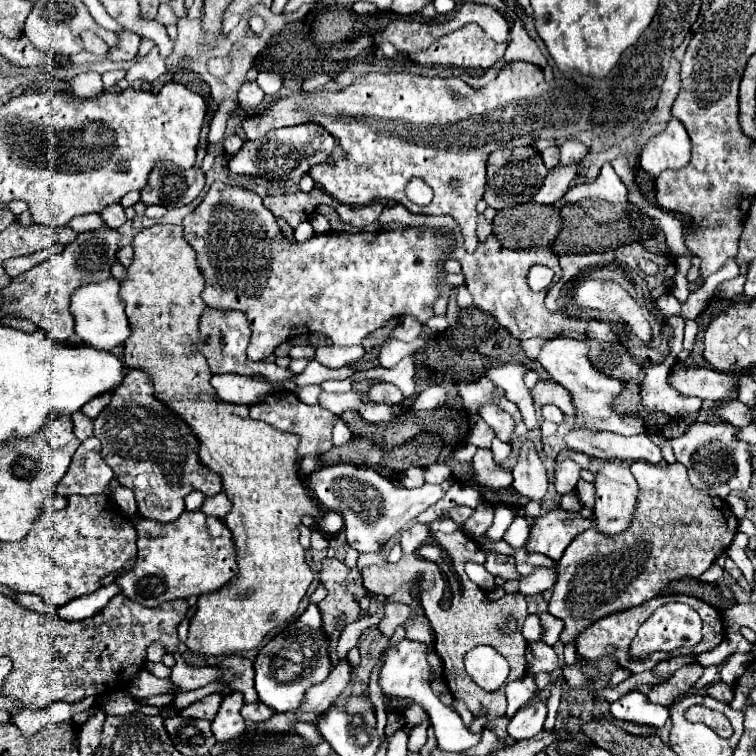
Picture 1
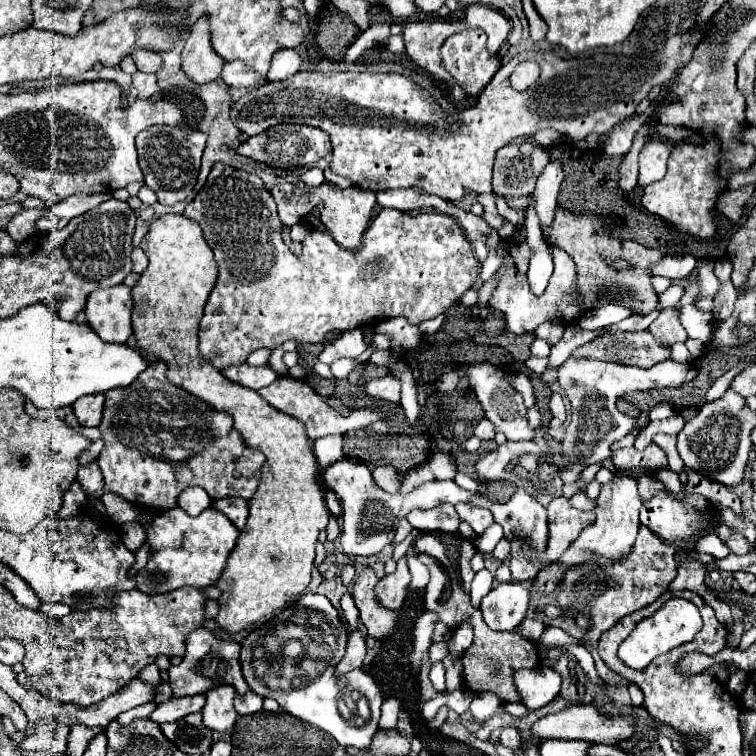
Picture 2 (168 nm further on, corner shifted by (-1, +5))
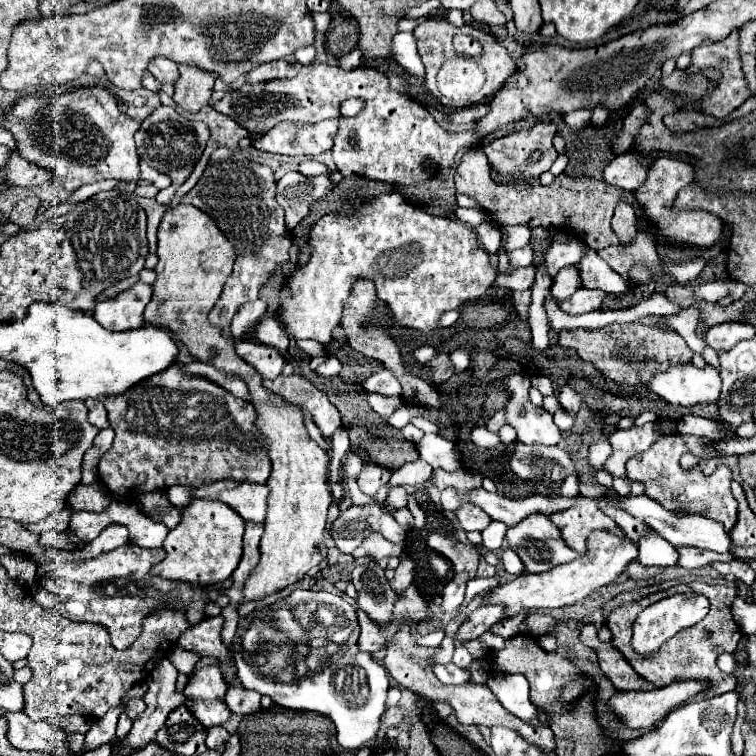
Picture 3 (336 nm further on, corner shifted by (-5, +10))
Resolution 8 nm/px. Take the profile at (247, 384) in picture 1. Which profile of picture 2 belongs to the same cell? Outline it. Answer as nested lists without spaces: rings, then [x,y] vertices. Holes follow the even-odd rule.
[[[247,361],[245,363],[239,363],[239,365],[233,365],[233,367],[225,367],[223,375],[227,379],[233,379],[235,383],[241,383],[249,389],[261,389],[261,387],[267,387],[271,385],[275,379],[277,379],[277,373],[271,369],[271,365],[249,365]]]

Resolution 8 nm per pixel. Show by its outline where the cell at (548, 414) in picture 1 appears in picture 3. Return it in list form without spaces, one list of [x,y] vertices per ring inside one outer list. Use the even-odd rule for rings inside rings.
[[[563,386],[563,388],[559,390],[559,396],[557,396],[557,398],[559,398],[563,410],[567,410],[567,412],[571,412],[571,414],[577,414],[579,404],[581,404],[581,398],[579,398],[579,394],[577,394],[571,386]]]

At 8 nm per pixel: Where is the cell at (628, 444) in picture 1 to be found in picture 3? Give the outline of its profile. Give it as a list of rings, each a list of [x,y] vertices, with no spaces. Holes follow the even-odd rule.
[[[667,434],[667,436],[659,436],[649,450],[633,456],[627,462],[627,474],[633,480],[639,480],[647,486],[647,496],[653,496],[655,500],[659,500],[667,510],[693,510],[697,512],[697,508],[703,506],[703,510],[713,510],[713,514],[709,514],[709,518],[719,520],[725,524],[727,530],[731,530],[737,522],[737,500],[733,498],[729,484],[731,484],[731,470],[727,466],[719,466],[711,476],[705,476],[701,472],[699,466],[691,468],[691,470],[683,470],[679,466],[679,458],[687,452],[691,452],[691,440],[699,442],[697,436],[685,436],[685,434]]]

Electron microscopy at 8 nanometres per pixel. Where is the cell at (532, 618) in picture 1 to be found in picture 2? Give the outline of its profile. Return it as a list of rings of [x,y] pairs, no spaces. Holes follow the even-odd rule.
[[[555,627],[545,629],[539,641],[545,643],[545,645],[571,645],[571,643],[577,645],[577,643],[581,643],[581,639],[575,639],[575,637],[571,637],[569,633],[565,633],[565,631],[561,631],[561,629],[555,629]]]

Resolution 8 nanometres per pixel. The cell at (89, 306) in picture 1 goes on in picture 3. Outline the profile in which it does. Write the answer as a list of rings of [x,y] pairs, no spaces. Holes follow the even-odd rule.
[[[137,282],[135,286],[107,298],[95,306],[95,320],[109,332],[125,332],[143,326],[143,310],[151,302],[151,286]]]

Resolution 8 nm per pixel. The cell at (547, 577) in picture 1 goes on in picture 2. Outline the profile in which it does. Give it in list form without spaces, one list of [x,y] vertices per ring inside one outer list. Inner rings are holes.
[[[499,583],[481,601],[483,621],[493,631],[513,631],[527,615],[529,591],[523,583]]]

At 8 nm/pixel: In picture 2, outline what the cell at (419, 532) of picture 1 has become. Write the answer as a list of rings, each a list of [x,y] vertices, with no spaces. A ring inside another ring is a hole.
[[[405,557],[397,561],[397,568],[393,575],[383,577],[377,587],[375,587],[375,595],[381,601],[381,605],[389,607],[389,609],[399,609],[405,601],[407,589],[409,589],[409,581],[411,581],[411,573],[407,569],[407,561]]]

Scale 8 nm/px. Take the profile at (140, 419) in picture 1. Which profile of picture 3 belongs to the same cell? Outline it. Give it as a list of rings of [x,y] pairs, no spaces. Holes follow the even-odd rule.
[[[173,364],[169,370],[145,378],[137,386],[131,386],[125,394],[109,396],[105,400],[105,408],[109,414],[109,426],[115,430],[115,440],[99,462],[99,476],[119,498],[135,498],[143,492],[167,490],[177,484],[201,488],[227,478],[265,484],[269,478],[271,460],[267,456],[267,442],[253,426],[253,406],[203,376],[187,376],[183,372],[183,364]]]

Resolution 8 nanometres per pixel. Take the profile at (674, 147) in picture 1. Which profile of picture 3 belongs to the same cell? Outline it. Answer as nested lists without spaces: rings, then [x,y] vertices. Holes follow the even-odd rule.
[[[625,152],[619,154],[603,172],[603,180],[611,186],[617,186],[621,190],[637,190],[641,184],[647,182],[649,172],[653,162],[645,162],[639,164],[643,158],[633,154],[633,152]]]

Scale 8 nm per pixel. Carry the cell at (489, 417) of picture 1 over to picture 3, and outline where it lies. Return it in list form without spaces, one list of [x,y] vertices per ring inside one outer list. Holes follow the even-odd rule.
[[[511,372],[499,376],[499,382],[509,392],[505,418],[517,430],[517,440],[525,444],[557,444],[561,432],[553,422],[553,414],[529,400],[529,376]]]

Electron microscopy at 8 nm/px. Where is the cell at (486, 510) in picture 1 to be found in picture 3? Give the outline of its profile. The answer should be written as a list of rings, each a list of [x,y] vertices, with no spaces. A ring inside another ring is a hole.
[[[463,502],[463,506],[461,508],[457,508],[455,510],[455,514],[457,514],[457,518],[459,518],[459,522],[461,522],[461,526],[463,526],[463,530],[485,530],[489,524],[491,524],[491,518],[489,518],[489,514],[485,514],[479,506],[475,506],[475,504],[471,504],[471,502]]]

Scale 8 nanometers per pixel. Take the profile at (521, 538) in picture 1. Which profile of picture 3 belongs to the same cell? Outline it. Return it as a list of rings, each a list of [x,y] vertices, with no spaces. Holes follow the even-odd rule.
[[[505,548],[501,552],[501,562],[503,562],[503,568],[509,572],[509,574],[521,574],[523,572],[523,564],[519,562],[519,556],[511,550],[511,548]]]

